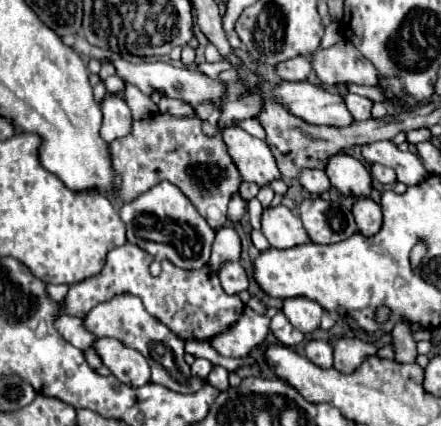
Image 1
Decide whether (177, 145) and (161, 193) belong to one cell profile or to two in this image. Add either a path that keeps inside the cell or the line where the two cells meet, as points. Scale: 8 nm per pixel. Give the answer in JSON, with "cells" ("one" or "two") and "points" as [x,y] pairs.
{"cells":"two","points":[[135,199],[135,197],[142,195],[145,191],[150,191],[151,187],[164,180],[176,185],[189,199]]}

